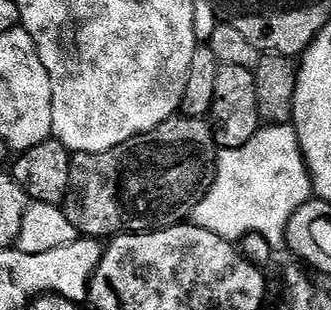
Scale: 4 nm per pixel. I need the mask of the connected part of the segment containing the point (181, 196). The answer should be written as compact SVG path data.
M180 115L178 118L172 118L165 121L160 128L154 128L152 132L145 133L144 136L133 138L129 142L125 142L121 146L117 146L113 150L105 150L104 152L77 152L72 155L71 169L69 170L69 190L67 191L67 199L65 201L65 211L69 222L73 222L73 226L79 231L80 237L83 238L114 238L124 231L131 230L136 227L135 224L139 220L139 211L143 211L144 225L154 226L156 229L171 228L175 224L184 223L195 211L195 207L204 203L211 192L211 187L215 184L215 163L221 160L221 149L215 143L214 127L206 119L197 116Z

